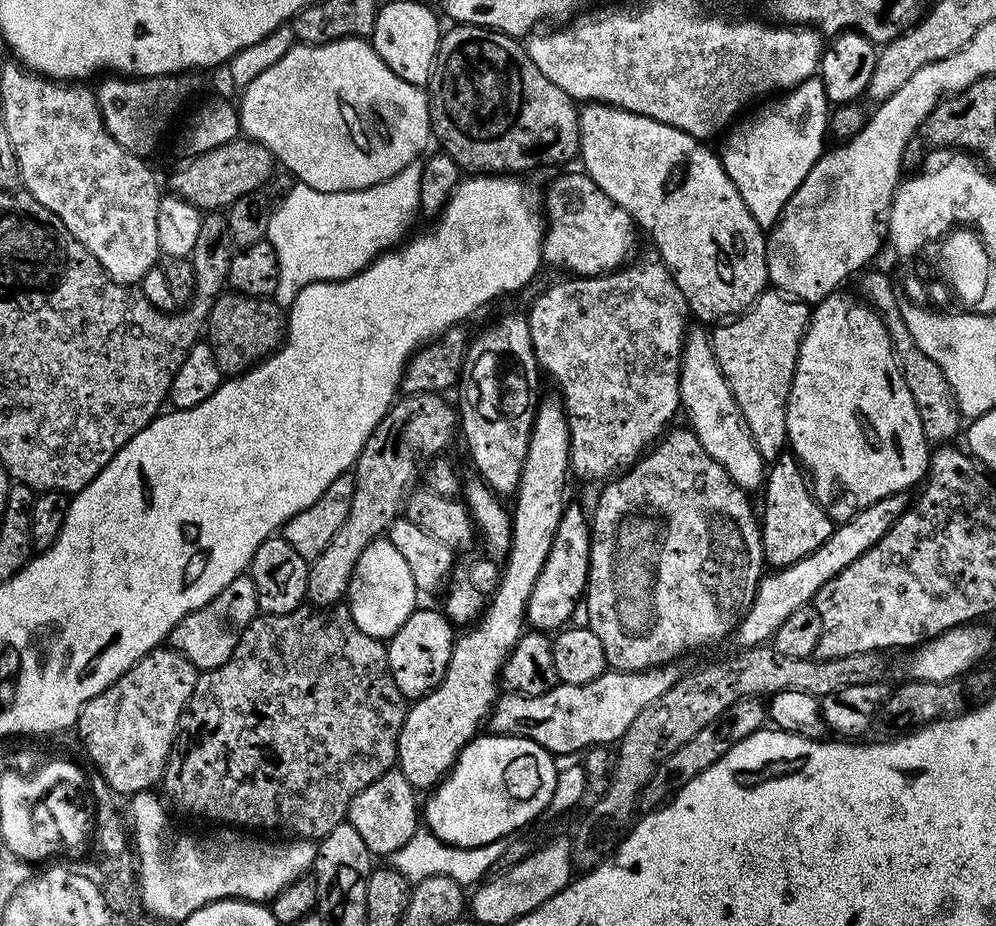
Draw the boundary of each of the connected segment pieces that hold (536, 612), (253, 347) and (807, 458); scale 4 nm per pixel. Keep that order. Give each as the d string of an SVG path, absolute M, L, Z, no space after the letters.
M569 503L562 514L562 522L558 522L558 534L554 534L554 542L550 546L550 554L546 554L546 562L534 582L534 590L530 590L528 599L528 616L572 616L576 612L576 604L581 603L588 587L588 567L590 566L590 550L592 549L592 533L590 520L578 505Z
M231 290L217 296L206 321L207 343L212 345L221 373L228 378L247 372L272 355L283 344L285 335L286 312L275 299L243 296Z
M842 293L828 296L811 309L808 317L808 329L804 331L804 337L798 350L798 362L794 370L794 378L788 395L788 405L786 406L787 447L810 477L810 487L816 501L822 505L826 514L834 522L849 520L851 516L858 514L866 506L878 502L878 498L886 498L895 492L907 492L915 489L925 479L930 459L930 441L924 437L922 418L918 418L918 406L914 406L910 386L906 386L906 378L902 374L900 363L896 361L896 352L892 349L892 339L886 330L884 319L880 317L880 313L875 308L867 303L855 304L848 295Z

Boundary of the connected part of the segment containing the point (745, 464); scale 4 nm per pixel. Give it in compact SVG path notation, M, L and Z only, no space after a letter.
M689 327L684 341L684 353L680 356L680 402L683 415L688 415L687 423L690 425L692 433L702 442L702 450L714 458L730 474L730 478L735 480L741 488L745 490L759 489L766 479L766 461L758 450L754 438L750 434L750 426L746 426L746 418L714 358L712 342L707 331L700 328Z

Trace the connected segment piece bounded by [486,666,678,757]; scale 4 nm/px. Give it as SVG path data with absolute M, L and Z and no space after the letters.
M661 666L648 668L644 672L605 670L598 678L594 678L594 682L557 683L555 688L546 690L546 694L537 696L520 696L517 692L500 694L496 697L496 703L492 706L486 724L487 727L492 727L489 729L493 733L501 736L517 736L538 742L538 746L542 746L547 752L551 752L557 757L568 756L571 752L580 754L593 746L612 746L623 738L631 722L638 717L638 714L641 714L642 710L662 697L662 694L666 694L676 684L678 672L675 672L674 669L675 667L672 666Z

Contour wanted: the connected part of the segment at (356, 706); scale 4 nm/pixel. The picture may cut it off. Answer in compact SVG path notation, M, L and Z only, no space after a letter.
M301 606L286 614L257 614L242 630L234 654L222 666L201 671L196 678L196 685L190 694L188 704L180 715L180 724L176 727L176 737L164 767L162 781L163 795L173 809L185 812L188 816L201 816L204 820L217 820L220 824L233 824L233 829L265 828L268 832L289 832L292 838L305 842L319 842L330 834L338 825L345 823L350 802L370 782L382 778L382 774L393 771L396 759L396 743L404 725L404 715L409 705L398 690L390 674L390 662L385 641L375 640L370 634L358 630L354 618L347 607Z

